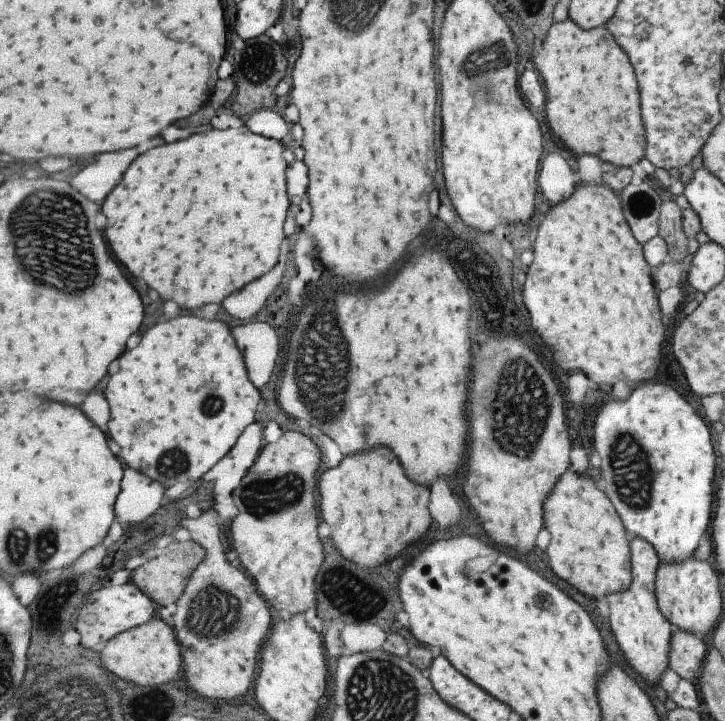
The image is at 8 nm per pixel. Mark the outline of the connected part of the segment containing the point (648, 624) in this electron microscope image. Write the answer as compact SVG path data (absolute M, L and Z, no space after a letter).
M631 538L632 570L634 581L625 593L615 593L607 596L610 609L610 628L616 642L632 669L643 678L648 686L659 683L663 672L668 666L668 653L671 649L671 626L663 618L657 608L654 595L654 580L658 567L658 555L654 547L646 540Z

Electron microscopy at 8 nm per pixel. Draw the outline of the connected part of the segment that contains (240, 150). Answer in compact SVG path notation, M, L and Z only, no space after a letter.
M243 125L237 130L209 130L203 134L195 134L189 140L175 142L175 144L165 144L161 148L153 148L139 156L131 168L127 170L125 178L121 184L113 190L113 194L105 200L103 212L107 214L107 240L111 242L111 248L115 256L125 264L125 268L131 268L131 274L135 278L141 278L149 284L149 288L155 288L163 300L173 300L177 302L183 310L197 310L207 304L221 304L227 296L233 292L239 292L245 288L249 282L265 276L271 272L281 256L281 246L285 240L285 220L289 212L289 194L287 194L287 162L283 158L285 146L282 141L276 138L265 138L251 132L247 126Z

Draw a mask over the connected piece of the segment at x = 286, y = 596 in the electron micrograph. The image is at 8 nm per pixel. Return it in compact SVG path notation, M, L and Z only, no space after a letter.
M295 431L285 432L279 442L263 448L253 470L243 480L241 488L235 490L235 504L241 514L232 521L232 542L243 566L251 570L255 582L259 582L259 592L279 612L290 612L291 616L304 613L317 606L315 578L325 562L323 542L319 538L319 510L317 510L317 474L323 464L323 453L306 434Z

